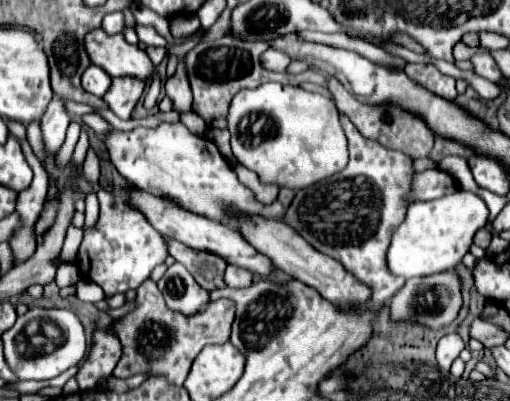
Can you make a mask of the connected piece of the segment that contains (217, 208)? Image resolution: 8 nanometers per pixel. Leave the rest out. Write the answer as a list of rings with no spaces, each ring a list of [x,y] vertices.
[[[161,123],[155,129],[135,127],[133,131],[113,129],[105,137],[105,145],[111,163],[131,185],[149,191],[155,197],[167,197],[181,207],[207,215],[219,223],[231,223],[227,209],[239,209],[247,215],[257,213],[269,219],[283,219],[285,215],[279,201],[271,205],[257,203],[253,193],[239,183],[217,145],[207,137],[193,135],[183,123]]]

